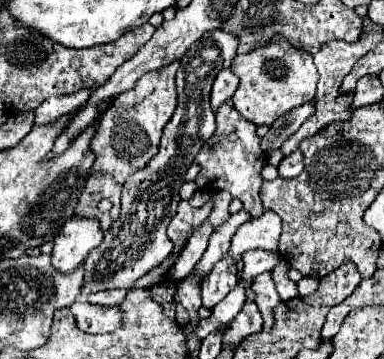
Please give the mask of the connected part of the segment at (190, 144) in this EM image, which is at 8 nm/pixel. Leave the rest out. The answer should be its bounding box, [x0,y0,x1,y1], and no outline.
[79,30,239,300]

